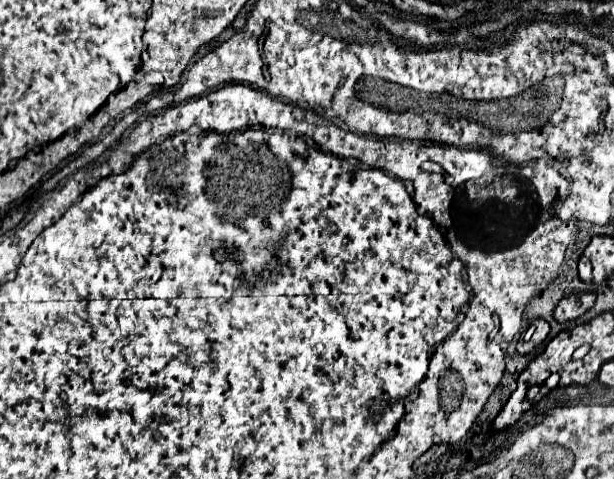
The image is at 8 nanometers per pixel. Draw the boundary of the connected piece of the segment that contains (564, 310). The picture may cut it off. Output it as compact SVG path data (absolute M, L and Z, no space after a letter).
M573 293L573 295L567 295L563 297L555 311L553 311L553 317L559 321L559 323L567 323L567 321L573 321L577 317L581 317L585 311L589 311L595 303L595 293Z

